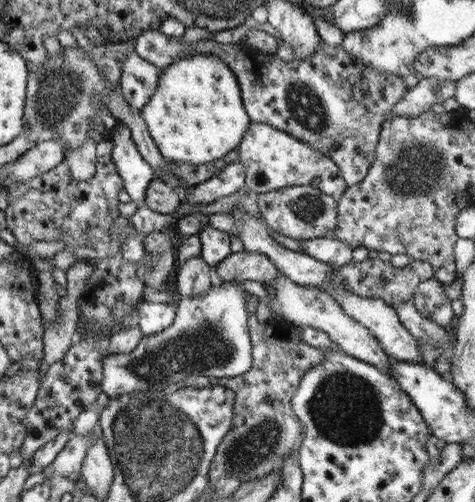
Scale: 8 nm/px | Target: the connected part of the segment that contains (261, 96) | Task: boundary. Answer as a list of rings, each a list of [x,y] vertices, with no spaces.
[[[157,27],[141,31],[135,37],[134,52],[147,63],[153,64],[158,69],[163,69],[177,61],[179,57],[191,55],[214,55],[233,72],[242,104],[248,120],[253,123],[265,123],[296,137],[308,146],[313,146],[318,152],[328,157],[338,167],[342,174],[346,188],[359,183],[366,174],[367,168],[373,159],[380,125],[392,107],[406,93],[403,78],[390,76],[387,72],[378,72],[371,66],[364,66],[354,60],[340,45],[335,47],[318,43],[314,54],[308,60],[292,60],[284,62],[274,53],[260,52],[245,44],[244,40],[238,43],[219,43],[213,39],[197,40],[187,46],[181,36],[178,38],[167,37]]]

